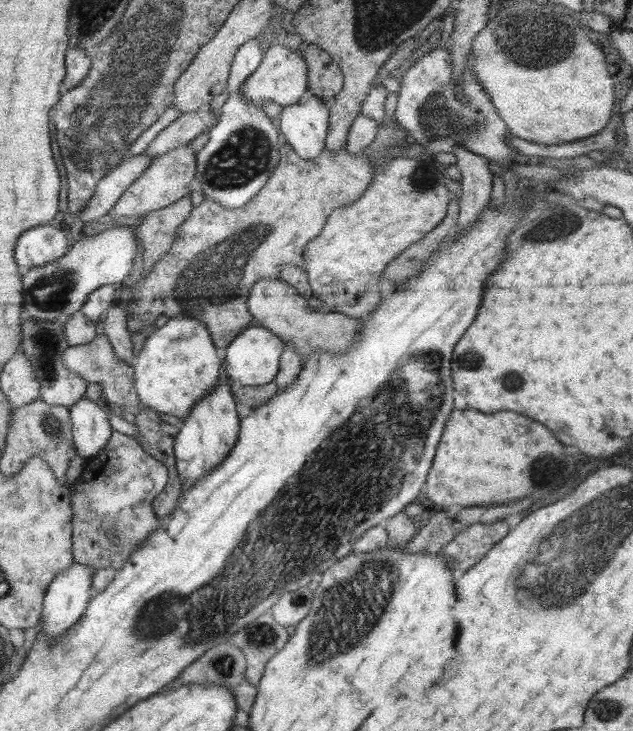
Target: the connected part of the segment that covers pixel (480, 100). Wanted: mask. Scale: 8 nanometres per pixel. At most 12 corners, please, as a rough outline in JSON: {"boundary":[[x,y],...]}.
{"boundary":[[447,46],[404,73],[394,120],[432,158],[516,154],[469,53],[455,95]]}

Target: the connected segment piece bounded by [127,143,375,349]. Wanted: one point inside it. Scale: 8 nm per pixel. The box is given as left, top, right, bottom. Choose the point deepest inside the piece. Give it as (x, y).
(219, 254)

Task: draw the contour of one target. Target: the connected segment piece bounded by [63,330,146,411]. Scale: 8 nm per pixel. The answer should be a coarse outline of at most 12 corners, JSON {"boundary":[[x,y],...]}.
{"boundary":[[101,332],[63,352],[64,367],[100,384],[102,401],[144,409],[134,370]]}

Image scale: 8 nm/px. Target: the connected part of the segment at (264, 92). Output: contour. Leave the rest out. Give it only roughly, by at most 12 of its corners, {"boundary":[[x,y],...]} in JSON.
{"boundary":[[265,46],[241,94],[262,107],[296,104],[309,88],[303,56]]}

